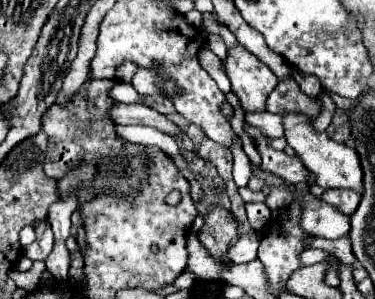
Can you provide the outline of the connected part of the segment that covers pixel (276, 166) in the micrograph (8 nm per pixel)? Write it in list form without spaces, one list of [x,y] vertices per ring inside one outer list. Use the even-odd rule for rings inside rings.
[[[246,125],[244,129],[254,139],[254,145],[262,155],[262,169],[264,171],[270,171],[270,173],[282,177],[290,185],[296,185],[300,181],[306,181],[306,183],[310,181],[308,179],[310,173],[308,173],[308,169],[304,169],[304,165],[300,163],[298,157],[288,157],[284,151],[274,151],[272,147],[268,147],[266,137],[258,129],[254,129],[250,125]]]

